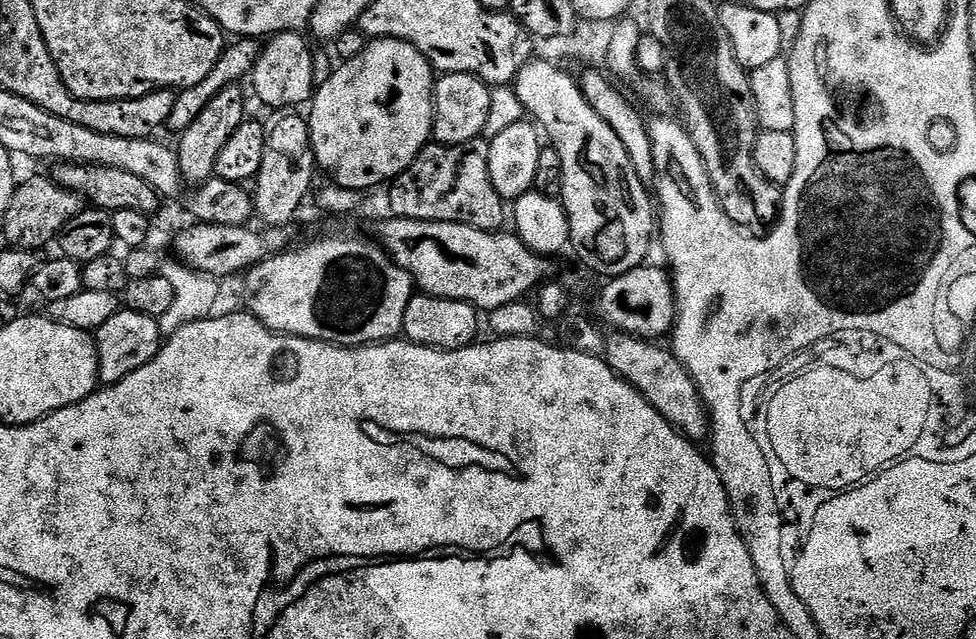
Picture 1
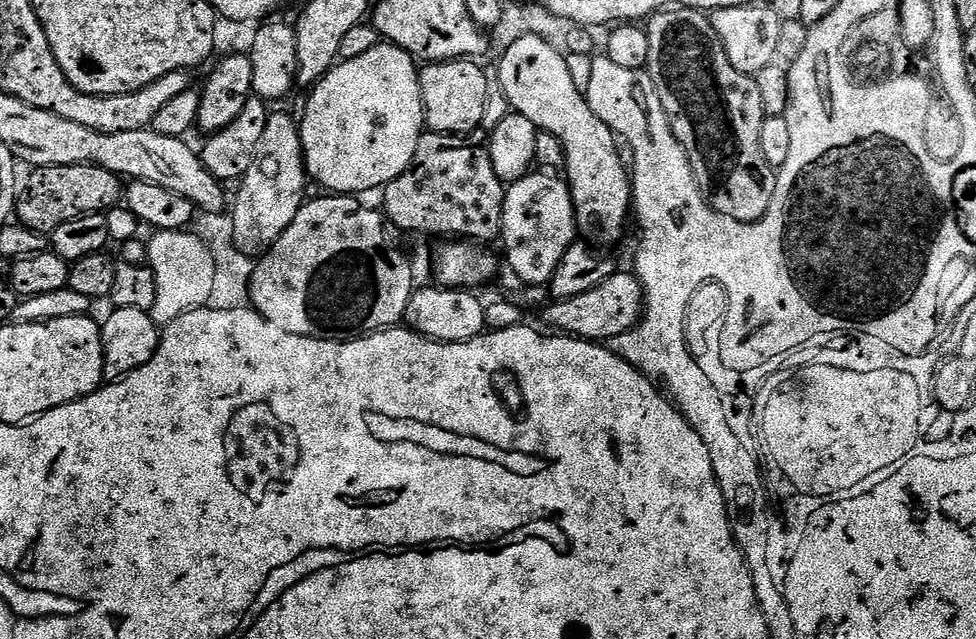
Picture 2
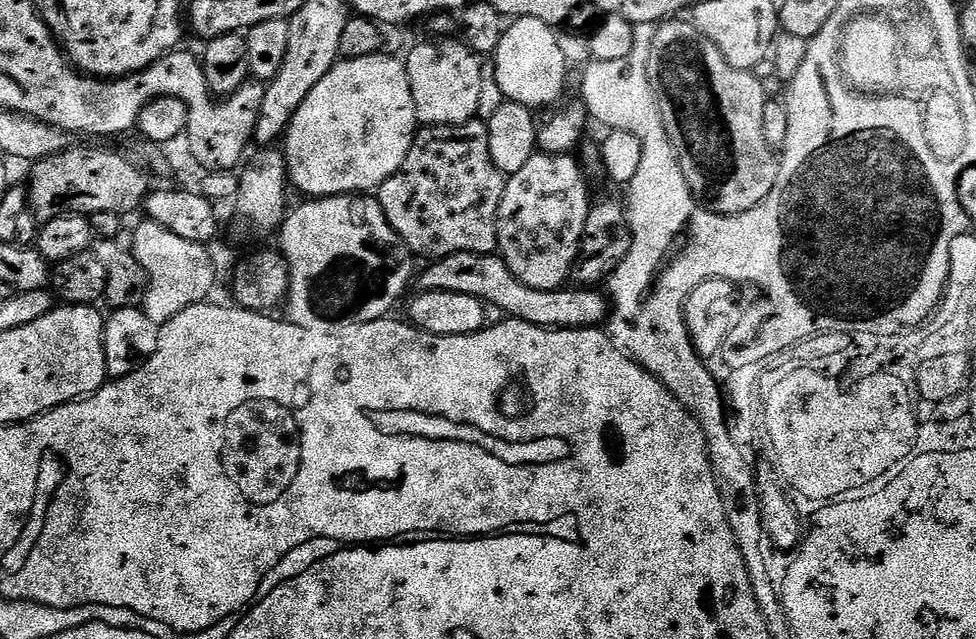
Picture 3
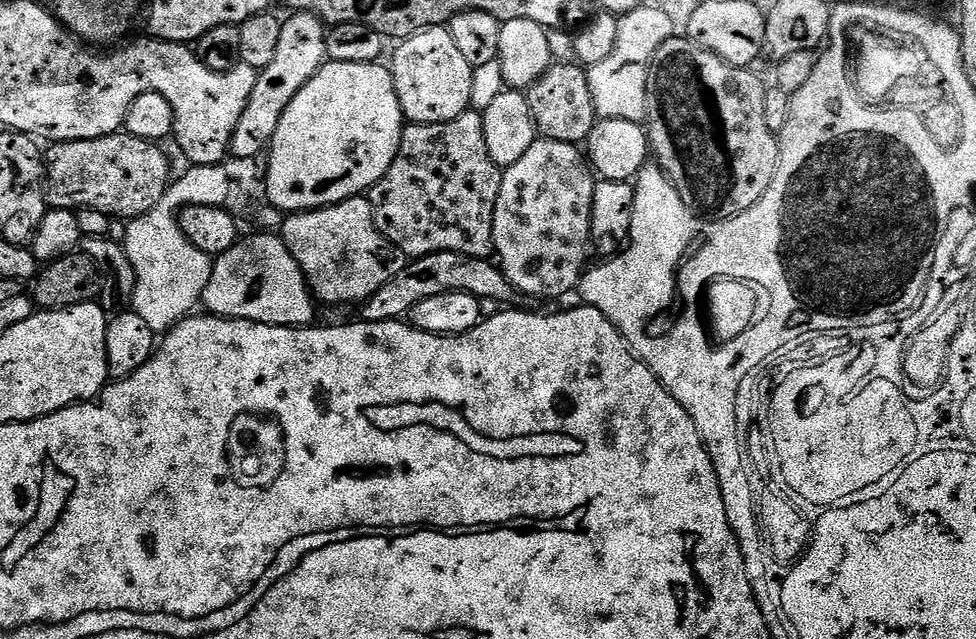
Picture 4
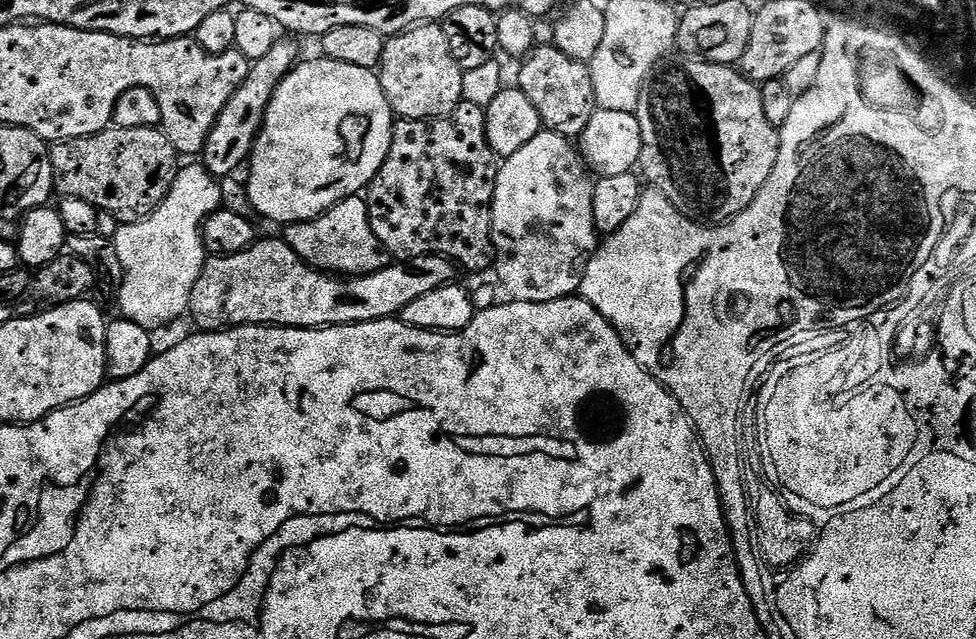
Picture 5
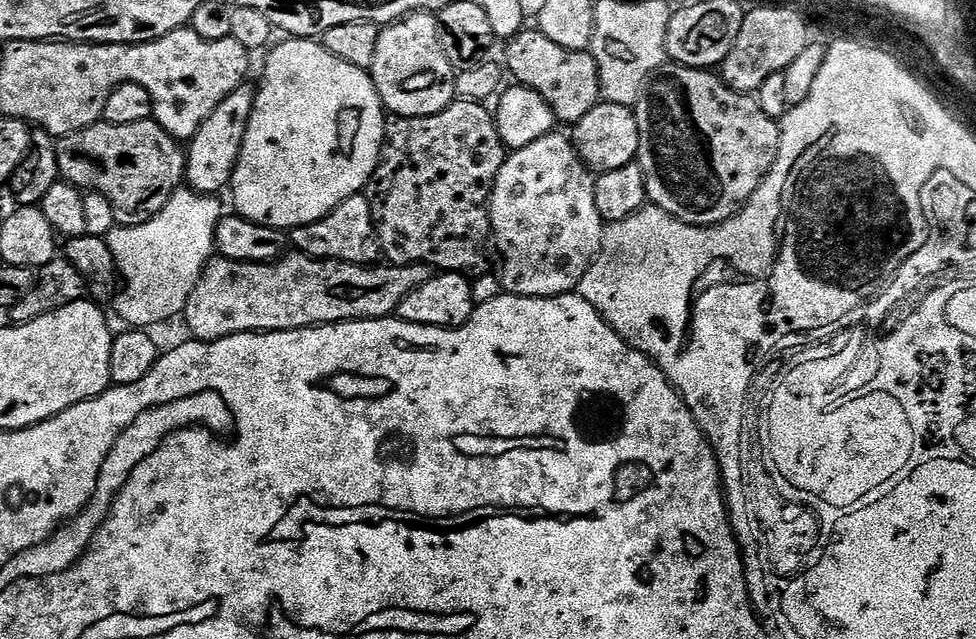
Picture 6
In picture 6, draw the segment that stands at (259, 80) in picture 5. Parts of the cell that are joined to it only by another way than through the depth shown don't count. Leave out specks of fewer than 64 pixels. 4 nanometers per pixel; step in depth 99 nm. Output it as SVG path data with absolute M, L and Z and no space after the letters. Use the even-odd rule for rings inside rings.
M241 86L234 89L222 102L218 102L218 110L202 122L198 134L186 144L186 184L195 192L203 192L205 196L216 196L232 183L232 175L238 166L238 154L242 154L242 142L246 142L246 128L250 122L250 114L254 110L256 88Z

